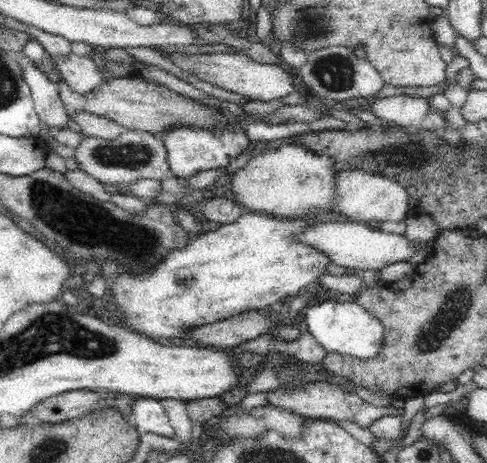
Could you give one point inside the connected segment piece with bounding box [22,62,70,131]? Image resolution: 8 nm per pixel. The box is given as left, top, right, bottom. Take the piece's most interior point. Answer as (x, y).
(46, 99)

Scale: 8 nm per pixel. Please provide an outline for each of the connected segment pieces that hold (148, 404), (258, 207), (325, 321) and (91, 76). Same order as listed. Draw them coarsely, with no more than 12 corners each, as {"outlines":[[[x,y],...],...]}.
{"outlines":[[[138,398],[132,418],[138,432],[175,436],[161,401]],[[300,143],[248,159],[230,190],[268,216],[334,212],[332,159]],[[321,298],[302,319],[328,353],[368,360],[386,326],[355,301]],[[74,55],[55,63],[70,89],[84,95],[103,84],[92,59]]]}

